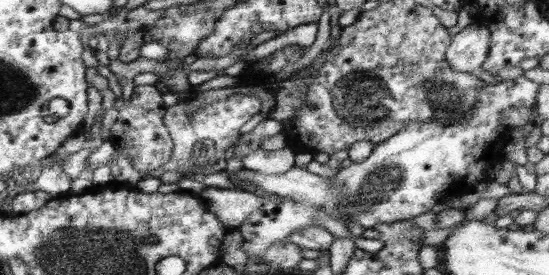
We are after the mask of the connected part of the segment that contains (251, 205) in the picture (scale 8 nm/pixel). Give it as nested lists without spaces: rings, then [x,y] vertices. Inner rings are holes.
[[[206,187],[199,192],[205,203],[228,228],[237,229],[253,212],[262,205],[264,199],[244,189],[221,189]]]

